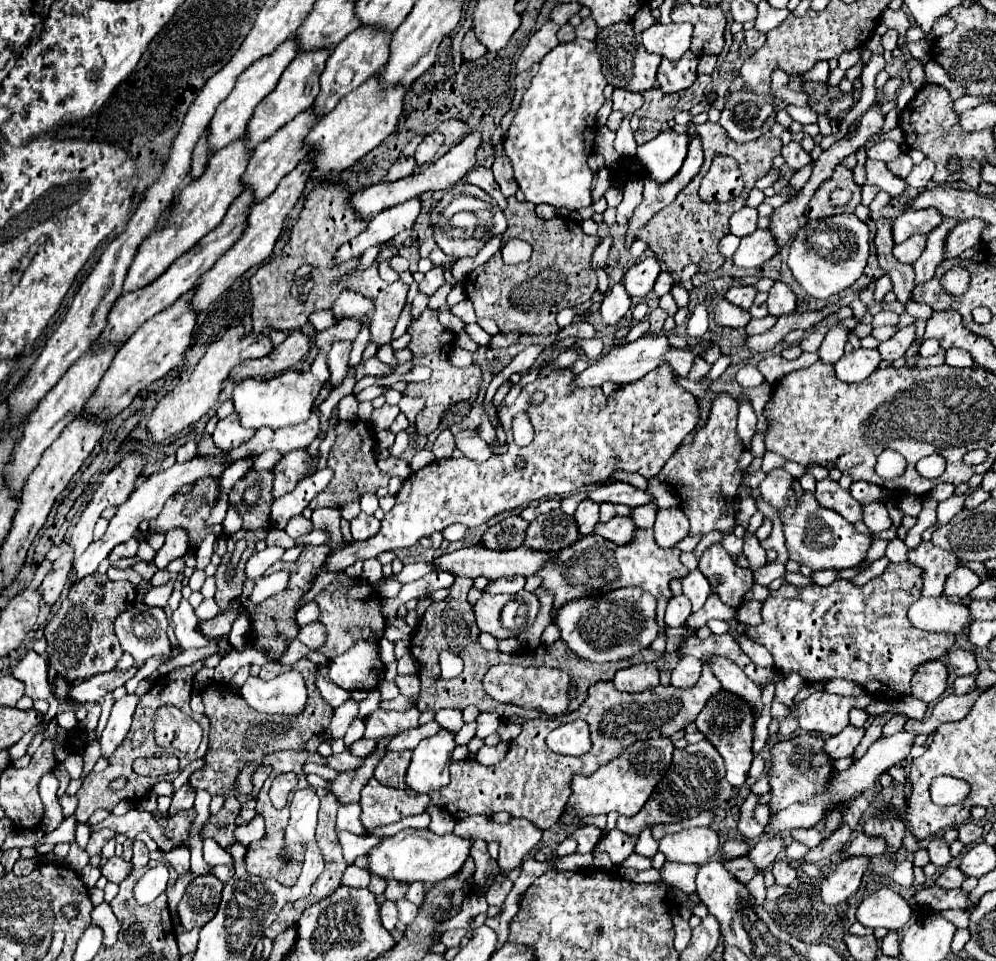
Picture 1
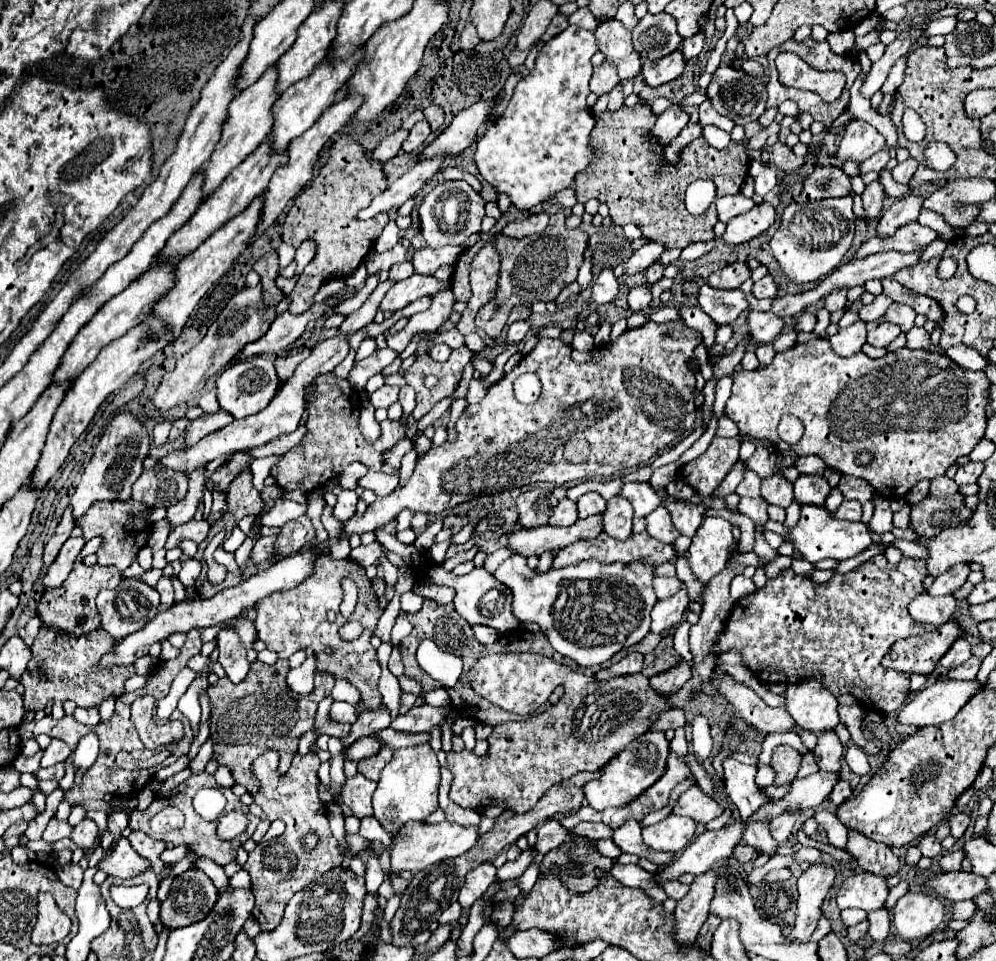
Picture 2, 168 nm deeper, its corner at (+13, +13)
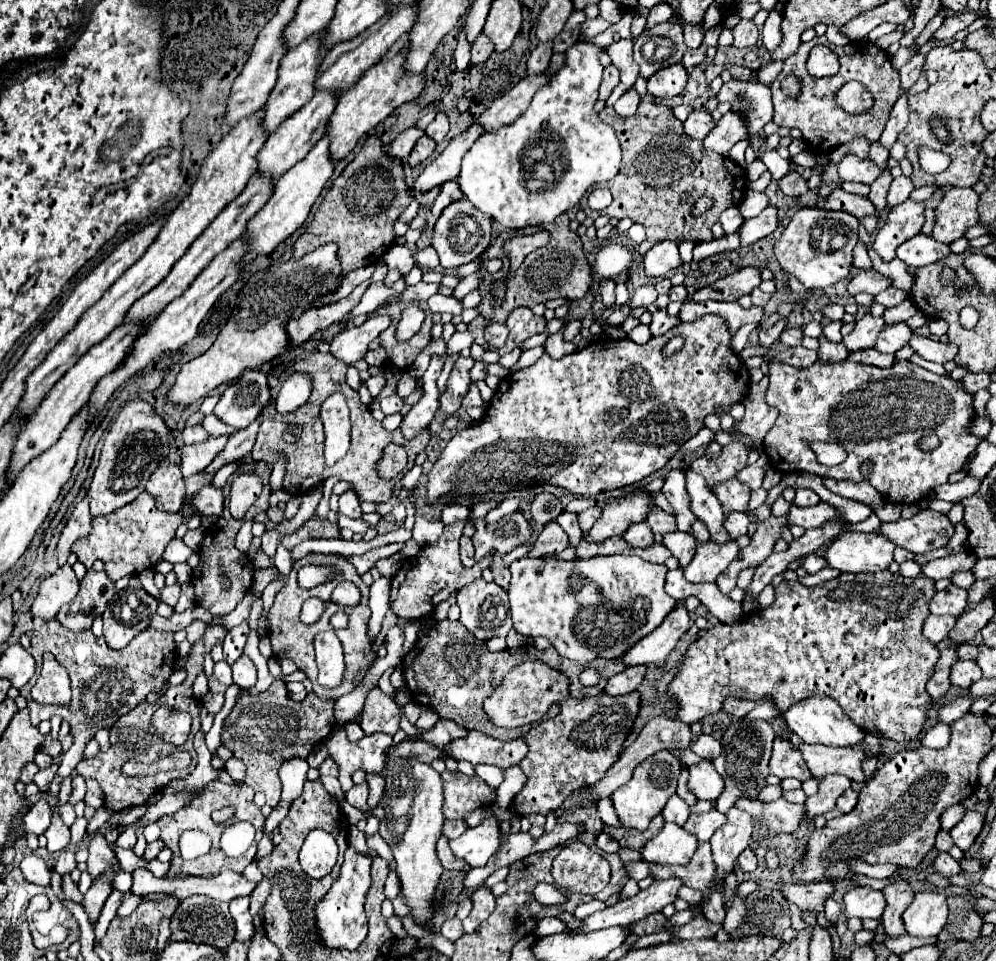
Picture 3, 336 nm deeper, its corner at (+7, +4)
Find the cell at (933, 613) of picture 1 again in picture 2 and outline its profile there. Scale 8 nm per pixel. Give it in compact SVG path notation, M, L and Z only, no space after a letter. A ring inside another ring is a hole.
M921 594L909 604L909 614L919 624L933 624L939 626L947 622L955 612L955 598L953 596L929 596Z

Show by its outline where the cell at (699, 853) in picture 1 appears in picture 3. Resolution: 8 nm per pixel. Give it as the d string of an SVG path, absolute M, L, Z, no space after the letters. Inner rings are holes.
M665 823L657 837L653 837L641 851L645 861L655 863L671 863L671 865L687 865L697 849L695 835L687 833L683 827L675 823Z

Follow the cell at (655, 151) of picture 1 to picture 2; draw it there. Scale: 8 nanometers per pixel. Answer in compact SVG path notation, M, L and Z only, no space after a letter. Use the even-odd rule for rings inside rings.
M671 104L655 122L653 136L659 140L661 146L667 146L673 138L679 136L683 126L689 122L689 112L677 104Z

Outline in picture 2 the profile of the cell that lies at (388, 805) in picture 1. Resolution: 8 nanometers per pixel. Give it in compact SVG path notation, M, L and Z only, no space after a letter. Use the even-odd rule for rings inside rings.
M355 774L353 778L347 778L343 788L341 788L343 802L353 810L353 814L359 820L373 814L373 808L371 808L371 794L373 794L373 790L375 790L375 782L367 780L361 774Z

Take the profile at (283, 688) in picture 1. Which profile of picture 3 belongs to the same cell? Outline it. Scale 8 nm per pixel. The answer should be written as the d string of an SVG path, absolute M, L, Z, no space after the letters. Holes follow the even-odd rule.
M241 653L241 657L231 665L231 671L233 671L233 681L243 689L251 689L257 683L257 669L245 653Z

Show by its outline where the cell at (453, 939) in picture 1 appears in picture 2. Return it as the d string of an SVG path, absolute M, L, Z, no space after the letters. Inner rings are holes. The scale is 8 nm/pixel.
M453 902L447 910L443 910L441 912L441 916L439 916L439 924L447 924L447 922L451 922L451 924L455 924L457 922L457 918L461 916L461 906L459 906L459 902Z

